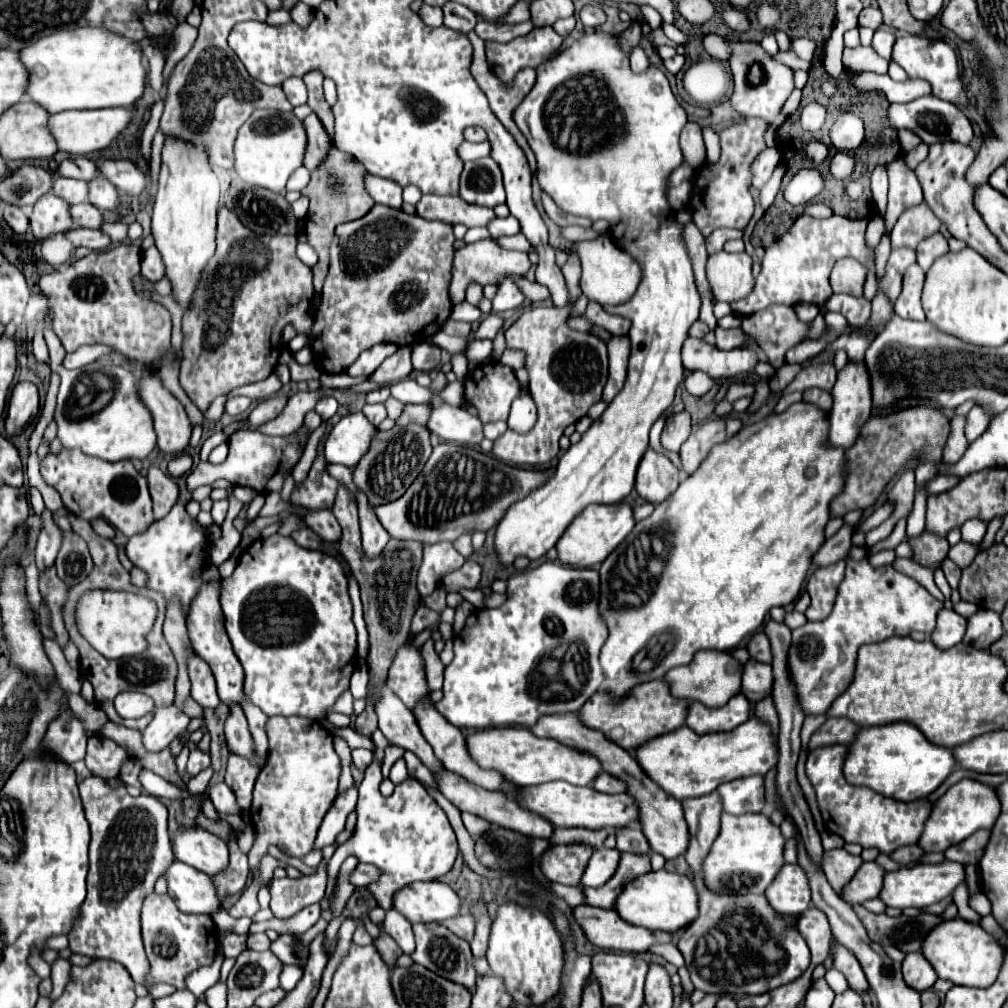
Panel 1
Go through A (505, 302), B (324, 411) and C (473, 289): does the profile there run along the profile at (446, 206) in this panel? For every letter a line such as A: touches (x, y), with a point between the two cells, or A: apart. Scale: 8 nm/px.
A: apart
B: apart
C: apart

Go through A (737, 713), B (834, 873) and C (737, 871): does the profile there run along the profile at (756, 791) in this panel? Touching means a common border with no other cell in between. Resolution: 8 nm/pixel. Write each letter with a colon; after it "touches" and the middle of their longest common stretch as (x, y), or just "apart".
A: apart
B: apart
C: touches (742, 814)

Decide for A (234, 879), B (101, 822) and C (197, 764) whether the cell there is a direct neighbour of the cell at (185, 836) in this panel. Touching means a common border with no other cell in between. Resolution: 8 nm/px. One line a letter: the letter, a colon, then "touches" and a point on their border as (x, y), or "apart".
A: touches (228, 862)
B: touches (173, 849)
C: apart

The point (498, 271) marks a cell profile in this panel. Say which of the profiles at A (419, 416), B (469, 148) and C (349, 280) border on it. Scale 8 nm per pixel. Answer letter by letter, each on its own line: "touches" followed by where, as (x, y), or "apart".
A: apart
B: apart
C: touches (449, 280)

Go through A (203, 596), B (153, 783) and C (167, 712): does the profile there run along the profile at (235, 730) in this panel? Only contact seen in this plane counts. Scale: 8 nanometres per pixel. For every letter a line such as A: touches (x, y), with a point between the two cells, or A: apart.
A: touches (235, 702)
B: apart
C: apart

